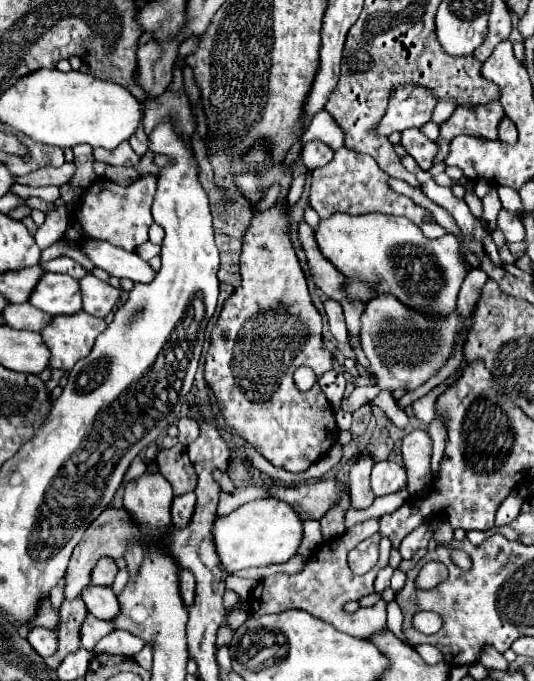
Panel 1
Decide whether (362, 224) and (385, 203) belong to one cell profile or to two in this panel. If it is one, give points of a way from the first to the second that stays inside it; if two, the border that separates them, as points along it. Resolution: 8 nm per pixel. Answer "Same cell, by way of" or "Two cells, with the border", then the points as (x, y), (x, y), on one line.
Two cells, with the border (323, 220), (331, 218), (331, 215), (334, 214), (357, 216), (380, 213), (396, 216), (396, 218), (404, 217), (410, 219), (418, 226)

